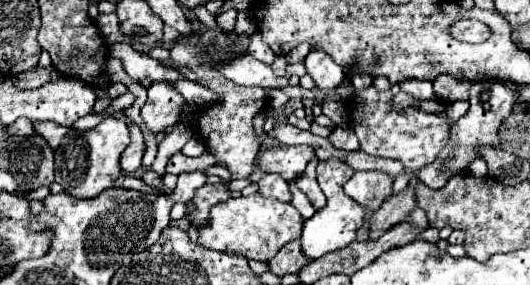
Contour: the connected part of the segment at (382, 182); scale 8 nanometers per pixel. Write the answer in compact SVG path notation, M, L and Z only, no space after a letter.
M366 170L366 172L356 172L344 184L344 192L368 210L366 224L358 230L358 240L368 238L368 220L382 206L382 202L392 194L392 182L394 182L394 176L390 174Z

